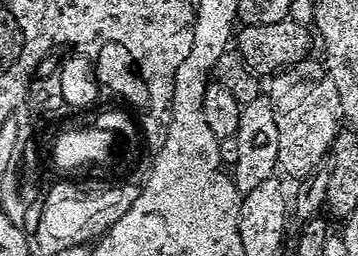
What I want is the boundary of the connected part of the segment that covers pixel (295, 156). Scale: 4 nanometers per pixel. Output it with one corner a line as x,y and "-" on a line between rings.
303,60
294,66
279,70
269,79
268,97
275,112
275,122
279,133
279,158
277,169
290,178
306,180
319,169
318,165
327,161
330,146
340,129
340,96
336,92
336,84
332,84
332,76
327,72
321,61

